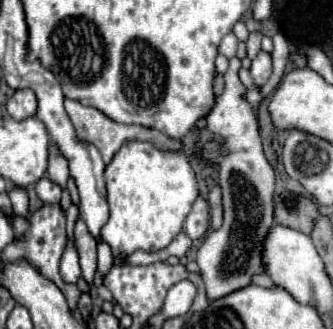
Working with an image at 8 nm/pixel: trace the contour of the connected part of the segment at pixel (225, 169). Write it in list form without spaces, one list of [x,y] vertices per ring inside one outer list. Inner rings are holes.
[[[231,58],[229,70],[225,74],[225,90],[217,96],[213,110],[207,116],[207,128],[213,134],[221,134],[225,140],[225,156],[219,162],[219,186],[223,190],[223,210],[225,220],[219,230],[213,230],[201,248],[197,250],[199,272],[207,290],[209,300],[219,300],[231,292],[237,292],[251,284],[251,278],[265,272],[263,264],[263,242],[273,226],[273,190],[275,172],[267,162],[259,138],[257,118],[243,100],[245,86],[241,84],[237,70],[241,68],[239,58]],[[235,230],[245,230],[237,234]]]

